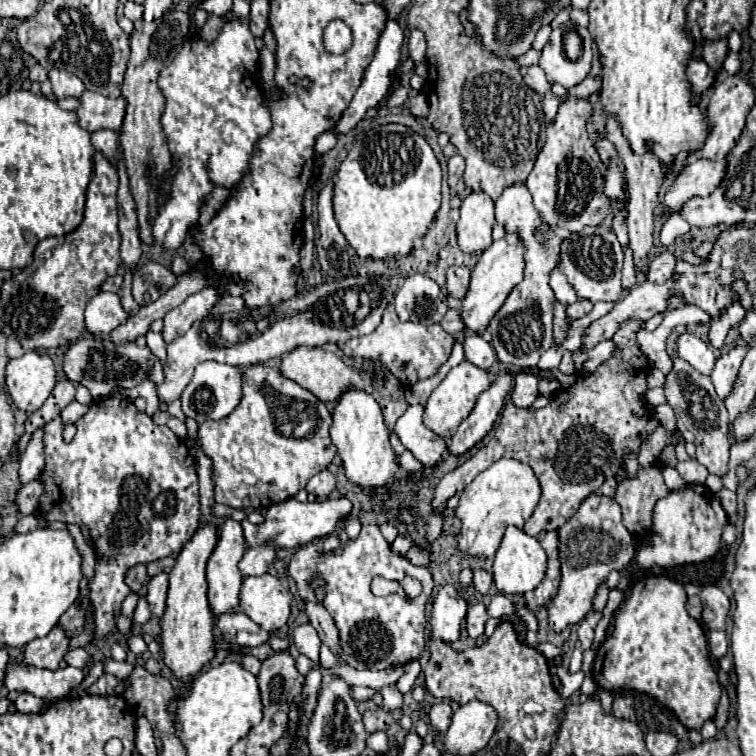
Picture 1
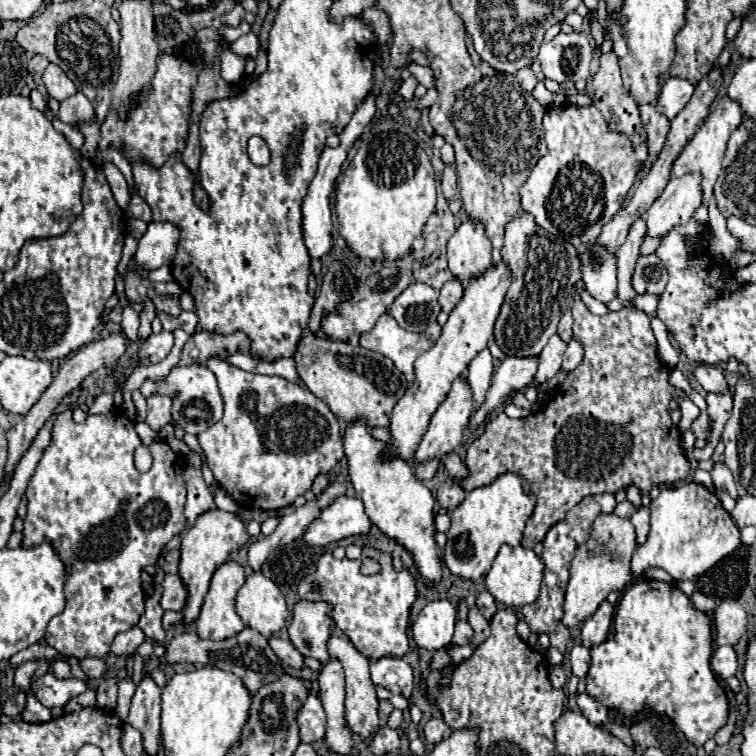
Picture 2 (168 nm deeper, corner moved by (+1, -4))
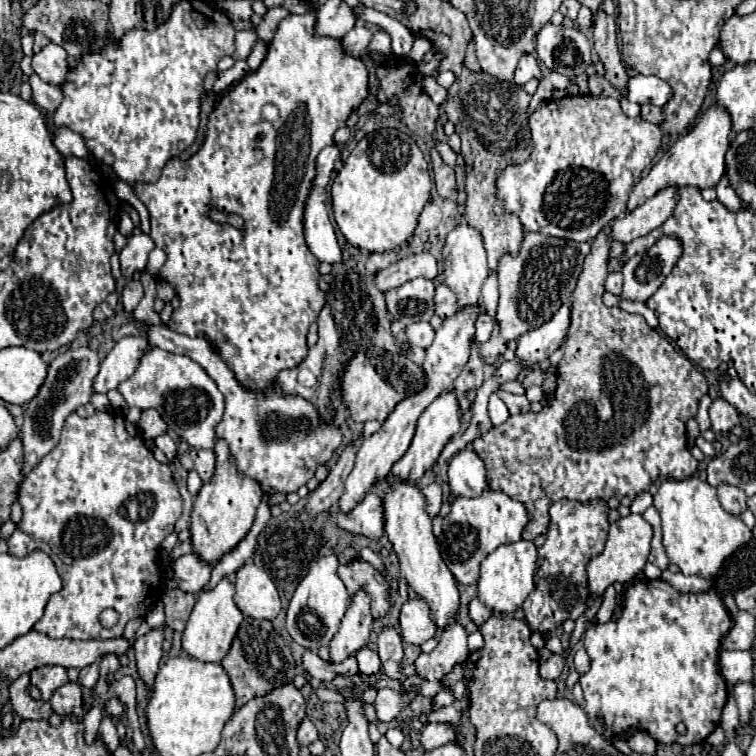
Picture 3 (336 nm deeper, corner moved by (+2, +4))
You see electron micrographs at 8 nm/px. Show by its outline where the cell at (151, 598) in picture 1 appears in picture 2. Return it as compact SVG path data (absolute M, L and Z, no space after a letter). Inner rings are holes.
M166 574L164 582L164 592L162 592L162 608L164 610L182 610L188 600L188 590L178 574Z

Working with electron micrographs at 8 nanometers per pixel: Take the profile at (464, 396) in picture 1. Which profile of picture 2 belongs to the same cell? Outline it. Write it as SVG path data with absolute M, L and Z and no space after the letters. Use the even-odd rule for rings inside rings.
M458 378L452 384L448 398L434 412L430 426L412 458L414 464L424 464L432 458L442 458L460 446L464 430L470 420L470 412L474 408L470 386Z

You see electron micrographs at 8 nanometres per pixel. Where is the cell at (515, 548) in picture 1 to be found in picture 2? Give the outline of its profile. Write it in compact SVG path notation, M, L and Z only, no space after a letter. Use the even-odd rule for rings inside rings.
M504 544L492 562L490 572L486 574L484 588L494 596L496 602L500 602L508 608L522 608L526 604L532 604L538 598L538 590L542 584L542 570L544 570L544 564L534 554L534 550Z

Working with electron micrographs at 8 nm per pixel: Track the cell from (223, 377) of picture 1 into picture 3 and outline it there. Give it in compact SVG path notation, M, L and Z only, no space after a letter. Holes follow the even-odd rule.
M153 348L141 358L135 374L129 380L121 382L117 390L129 406L137 406L141 410L155 408L163 416L167 426L177 436L187 440L191 448L213 450L215 426L223 416L225 400L211 376L191 358Z

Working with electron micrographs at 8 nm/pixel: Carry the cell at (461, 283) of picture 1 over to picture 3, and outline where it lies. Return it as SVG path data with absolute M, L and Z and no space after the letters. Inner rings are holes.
M439 284L435 288L435 314L445 320L455 312L457 312L457 296L453 296L453 290L447 284Z

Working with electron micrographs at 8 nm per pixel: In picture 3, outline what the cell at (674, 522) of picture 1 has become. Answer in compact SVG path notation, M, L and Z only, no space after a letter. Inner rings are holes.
M691 476L687 480L663 480L653 500L653 506L661 516L665 552L685 576L715 576L723 560L751 540L751 530L737 516L725 512L719 504L715 488L699 480L697 476Z

